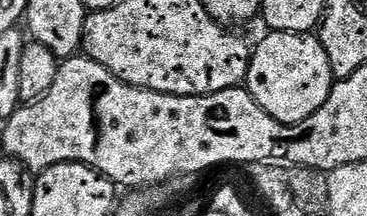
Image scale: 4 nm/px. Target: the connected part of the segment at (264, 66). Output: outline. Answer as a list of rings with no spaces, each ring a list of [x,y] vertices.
[[[266,33],[266,38],[258,46],[252,47],[249,55],[249,71],[245,77],[244,85],[249,94],[275,120],[285,126],[298,126],[307,116],[319,112],[333,91],[335,79],[331,72],[331,64],[327,60],[327,52],[323,52],[323,44],[312,33],[308,34],[278,34]]]

